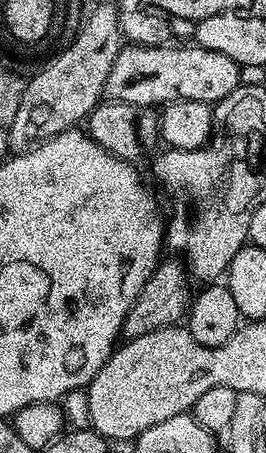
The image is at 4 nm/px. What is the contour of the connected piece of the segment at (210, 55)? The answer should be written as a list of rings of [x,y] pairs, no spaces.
[[[157,45],[121,46],[114,69],[106,77],[105,96],[118,103],[137,103],[141,109],[151,108],[152,103],[167,105],[180,99],[217,104],[236,87],[241,86],[242,68],[230,57],[217,51],[207,51],[195,45],[156,47]]]

